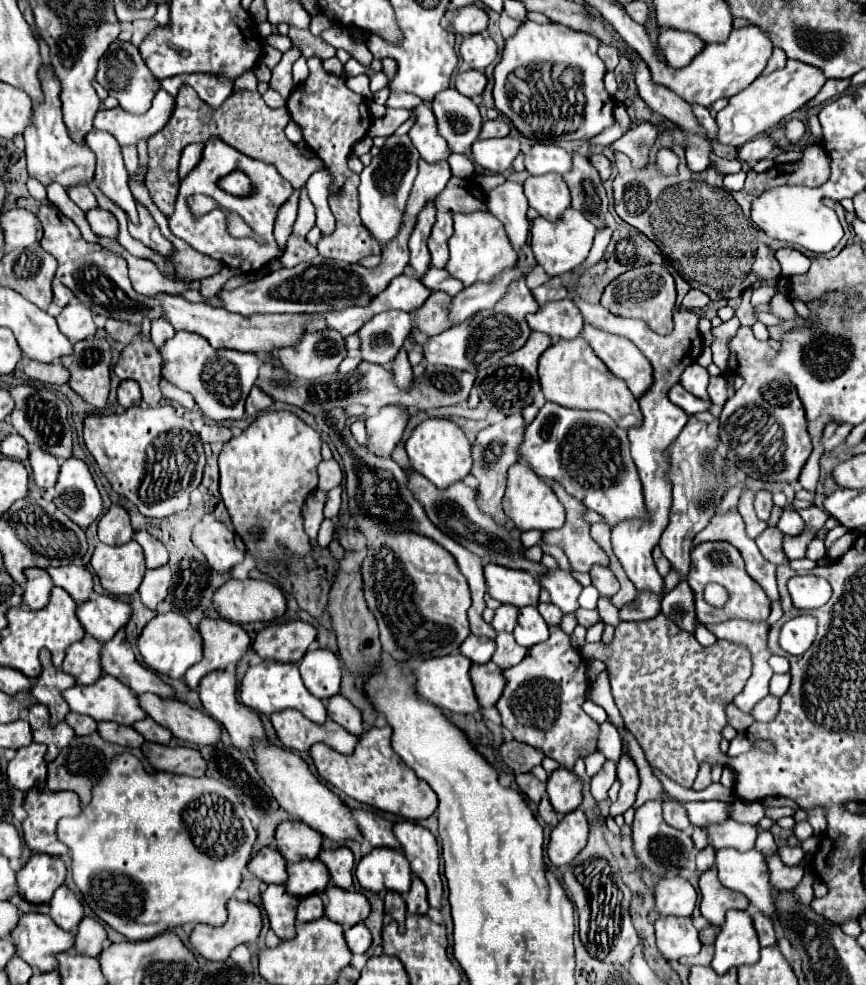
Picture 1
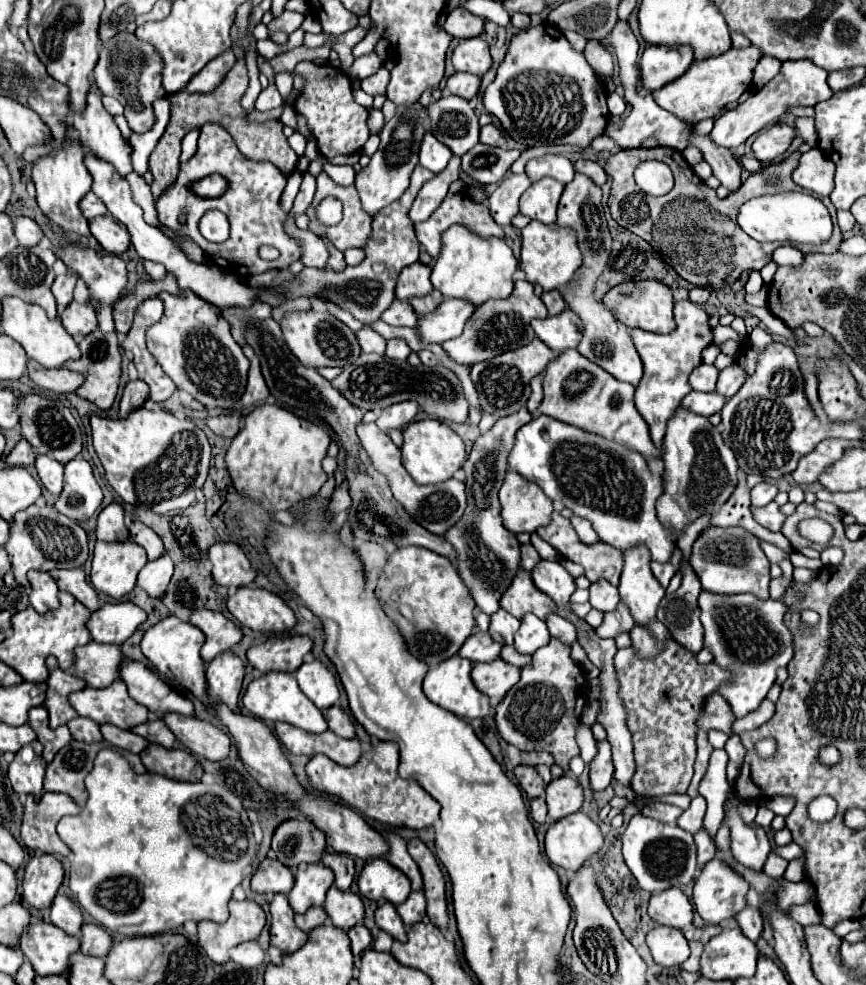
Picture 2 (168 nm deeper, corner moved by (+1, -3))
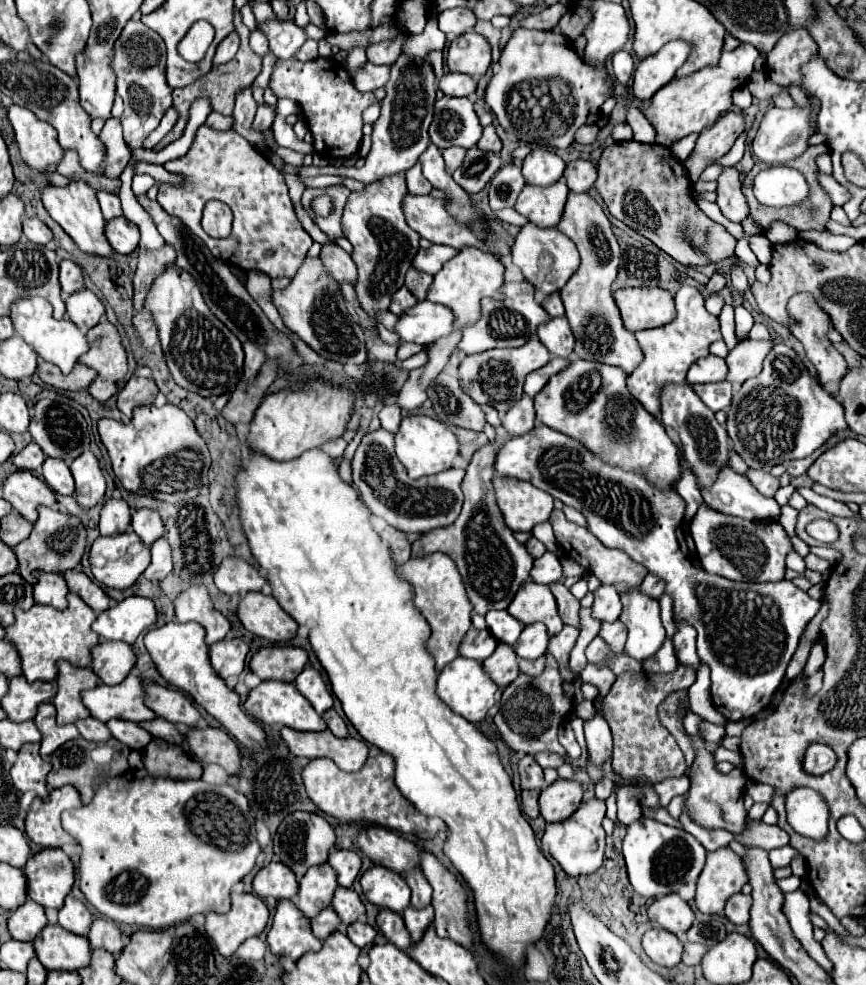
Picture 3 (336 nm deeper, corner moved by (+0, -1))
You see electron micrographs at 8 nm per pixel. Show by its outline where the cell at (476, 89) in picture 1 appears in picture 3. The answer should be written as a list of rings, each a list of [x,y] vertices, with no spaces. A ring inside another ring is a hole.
[[[445,73],[439,79],[439,89],[445,95],[453,95],[453,97],[467,97],[475,93],[475,81],[469,75],[461,75],[461,73]]]

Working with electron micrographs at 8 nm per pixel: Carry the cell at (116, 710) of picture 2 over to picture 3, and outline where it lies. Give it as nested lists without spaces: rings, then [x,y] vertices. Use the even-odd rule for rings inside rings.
[[[129,675],[123,683],[113,687],[97,685],[81,695],[91,715],[103,723],[109,719],[125,719],[133,723],[155,719],[155,713],[145,705],[143,681],[137,675]]]

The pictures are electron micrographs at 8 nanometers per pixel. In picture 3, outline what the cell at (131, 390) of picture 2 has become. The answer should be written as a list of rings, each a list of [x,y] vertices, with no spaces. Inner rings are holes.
[[[133,375],[127,381],[125,389],[117,395],[117,407],[123,415],[127,415],[131,419],[133,409],[141,407],[141,405],[151,405],[155,401],[155,395],[157,395],[157,385],[153,379]]]

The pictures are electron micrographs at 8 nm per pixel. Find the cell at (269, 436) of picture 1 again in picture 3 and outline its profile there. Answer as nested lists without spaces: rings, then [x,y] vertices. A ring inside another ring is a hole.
[[[305,379],[299,391],[281,389],[263,399],[255,411],[247,445],[275,461],[289,461],[303,451],[321,447],[333,437],[341,437],[351,419],[353,403],[355,393],[349,387],[333,387],[319,379]]]

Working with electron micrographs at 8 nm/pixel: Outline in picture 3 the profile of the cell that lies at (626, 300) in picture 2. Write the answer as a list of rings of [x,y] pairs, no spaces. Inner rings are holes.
[[[619,289],[615,291],[615,301],[619,305],[623,325],[631,333],[665,325],[675,317],[673,295],[665,289]]]

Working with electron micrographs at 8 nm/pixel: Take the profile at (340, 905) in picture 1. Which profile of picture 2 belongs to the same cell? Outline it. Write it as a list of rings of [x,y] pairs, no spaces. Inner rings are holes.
[[[330,887],[326,893],[324,909],[330,921],[340,929],[350,929],[364,919],[364,903],[358,895],[340,891],[338,887]]]

